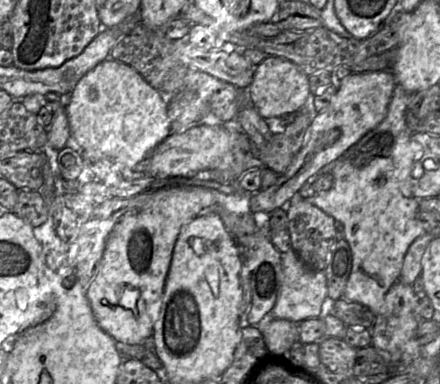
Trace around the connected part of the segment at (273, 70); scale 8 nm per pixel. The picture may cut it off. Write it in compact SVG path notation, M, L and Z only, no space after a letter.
M269 55L255 67L253 80L247 90L249 102L264 118L287 116L307 105L309 81L306 75L293 62L278 56Z

